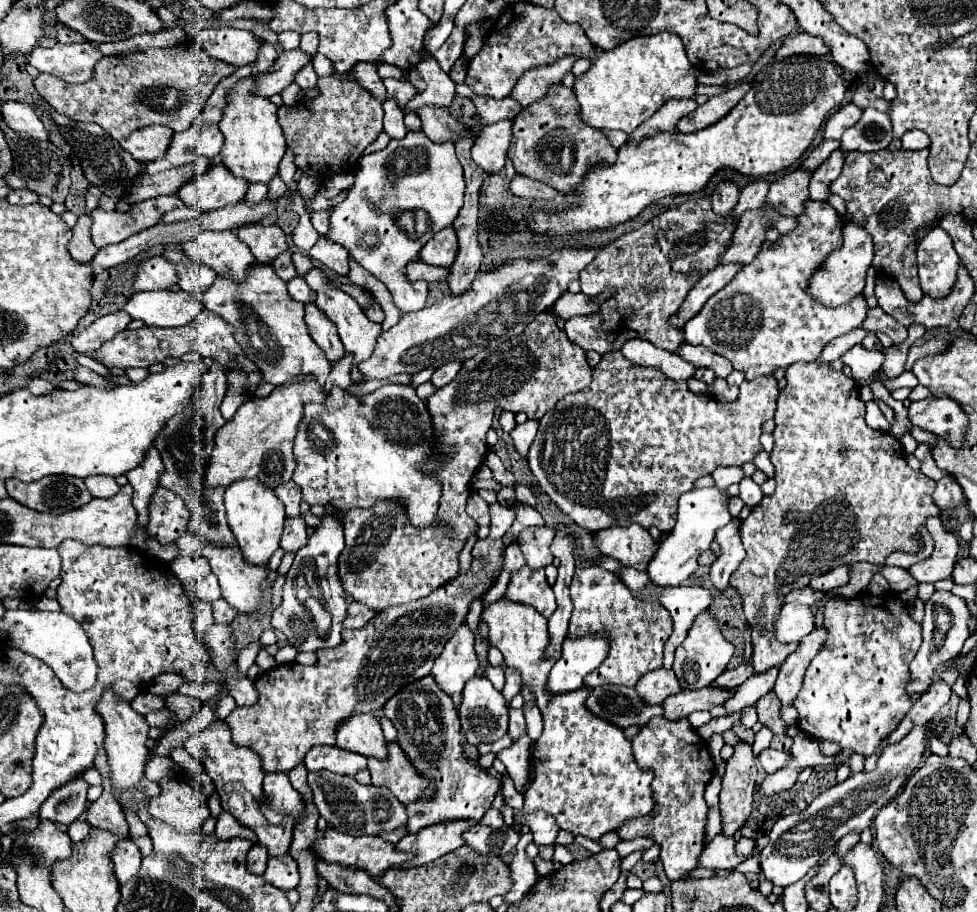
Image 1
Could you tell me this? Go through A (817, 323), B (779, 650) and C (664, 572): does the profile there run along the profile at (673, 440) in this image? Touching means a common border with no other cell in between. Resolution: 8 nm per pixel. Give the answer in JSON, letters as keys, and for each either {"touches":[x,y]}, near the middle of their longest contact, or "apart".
{"A":{"touches":[758,376]},"B":{"touches":[776,404]},"C":{"touches":[677,508]}}

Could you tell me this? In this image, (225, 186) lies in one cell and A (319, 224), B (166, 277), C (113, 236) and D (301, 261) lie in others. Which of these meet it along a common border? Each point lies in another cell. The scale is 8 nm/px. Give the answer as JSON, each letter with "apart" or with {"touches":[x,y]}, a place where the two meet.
{"A":"apart","B":"apart","C":{"touches":[180,199]},"D":"apart"}

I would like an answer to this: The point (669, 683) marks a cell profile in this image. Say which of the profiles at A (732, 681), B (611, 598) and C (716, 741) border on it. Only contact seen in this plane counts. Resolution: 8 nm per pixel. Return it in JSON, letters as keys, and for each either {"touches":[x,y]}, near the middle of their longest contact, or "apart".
{"A":"apart","B":{"touches":[645,674]},"C":"apart"}

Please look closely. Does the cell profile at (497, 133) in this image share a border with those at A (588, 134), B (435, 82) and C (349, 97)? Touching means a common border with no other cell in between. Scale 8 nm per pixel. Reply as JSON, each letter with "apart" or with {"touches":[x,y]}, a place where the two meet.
{"A":{"touches":[512,138]},"B":"apart","C":"apart"}

